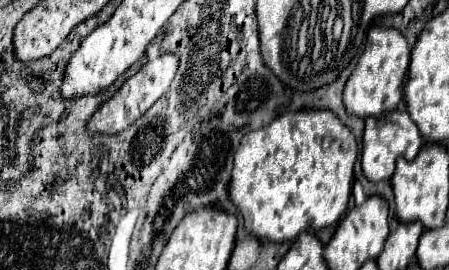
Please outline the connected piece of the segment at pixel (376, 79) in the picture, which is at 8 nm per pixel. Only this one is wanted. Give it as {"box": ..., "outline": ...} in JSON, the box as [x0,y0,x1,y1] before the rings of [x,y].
{"box":[343,27,411,117],"outline":[[[373,27],[367,33],[365,49],[343,91],[343,103],[347,111],[357,117],[381,117],[393,111],[403,99],[403,83],[409,71],[409,53],[411,47],[397,29]]]}

